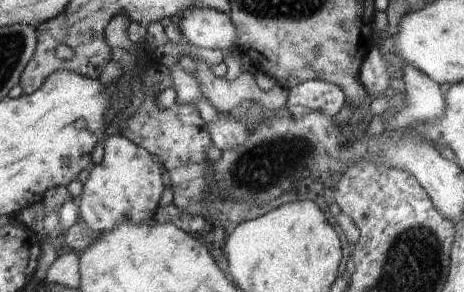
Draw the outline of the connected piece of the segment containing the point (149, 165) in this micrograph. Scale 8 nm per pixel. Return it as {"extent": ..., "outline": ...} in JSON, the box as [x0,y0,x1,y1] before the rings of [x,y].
{"extent":[77,134,165,232],"outline":[[[121,134],[107,136],[103,147],[103,159],[95,164],[88,181],[83,184],[81,197],[77,199],[84,225],[91,231],[100,232],[113,229],[125,219],[136,224],[147,223],[153,219],[165,189],[161,159]]]}

